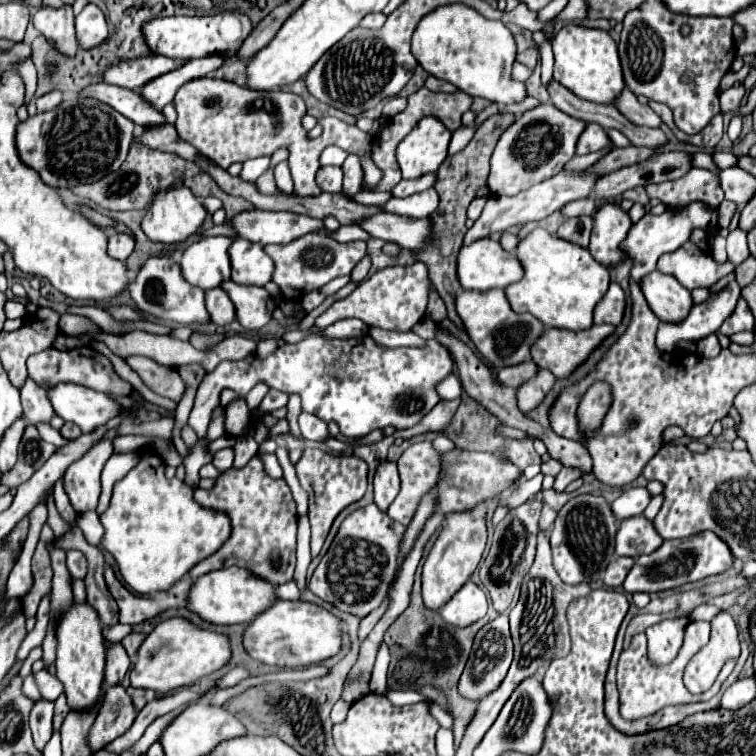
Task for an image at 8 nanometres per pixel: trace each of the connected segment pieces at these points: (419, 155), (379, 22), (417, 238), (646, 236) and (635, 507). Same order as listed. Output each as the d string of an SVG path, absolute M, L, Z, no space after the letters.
M423 118L397 146L397 162L405 180L437 172L447 156L451 132L437 118Z
M383 12L371 14L371 16L365 16L365 18L361 20L361 26L363 26L363 28L373 28L373 30L375 30L375 28L381 28L381 26L385 24L385 18L387 18L387 16L385 16Z
M373 214L359 222L359 226L371 236L381 238L385 242L393 242L407 250L417 250L429 236L431 222L429 220L417 220L409 216L397 216L397 214Z
M691 202L685 210L681 212L665 212L665 214L645 214L637 224L631 226L631 232L627 234L625 242L621 244L621 252L625 252L625 256L633 262L631 268L631 276L635 278L635 282L639 282L645 274L653 272L657 266L657 260L661 254L673 252L679 246L683 246L693 228L703 228L703 230L713 230L717 226L717 210L709 210L705 204L701 202Z
M631 488L625 490L613 504L611 504L611 512L615 516L617 522L625 520L625 518L633 518L643 514L643 510L647 508L651 496L645 488Z

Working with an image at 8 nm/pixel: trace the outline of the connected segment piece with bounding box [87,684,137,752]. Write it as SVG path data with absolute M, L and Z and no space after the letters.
M121 684L109 686L103 696L103 704L97 712L97 718L91 726L91 732L87 736L87 744L93 752L103 750L111 740L123 736L133 720L137 716L137 710L125 692Z

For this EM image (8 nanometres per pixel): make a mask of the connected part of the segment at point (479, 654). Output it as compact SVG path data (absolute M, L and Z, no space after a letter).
M501 614L477 632L471 656L459 680L459 694L467 700L481 700L485 694L499 688L499 684L503 682L503 676L507 676L511 660L513 660L513 642L509 634L509 618L507 614Z

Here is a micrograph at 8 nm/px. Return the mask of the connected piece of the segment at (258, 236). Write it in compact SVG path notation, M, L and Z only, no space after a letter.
M251 210L237 214L231 224L237 228L239 238L267 246L267 244L289 244L299 236L319 232L323 220L291 214L291 212L267 212Z

